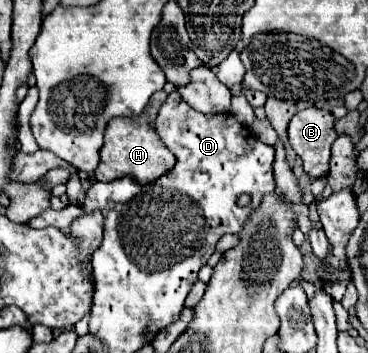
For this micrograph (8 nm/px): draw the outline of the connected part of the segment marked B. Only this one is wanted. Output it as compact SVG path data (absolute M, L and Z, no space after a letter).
M303 109L289 123L289 143L303 161L309 177L325 177L329 173L331 143L337 139L333 115L323 109Z

